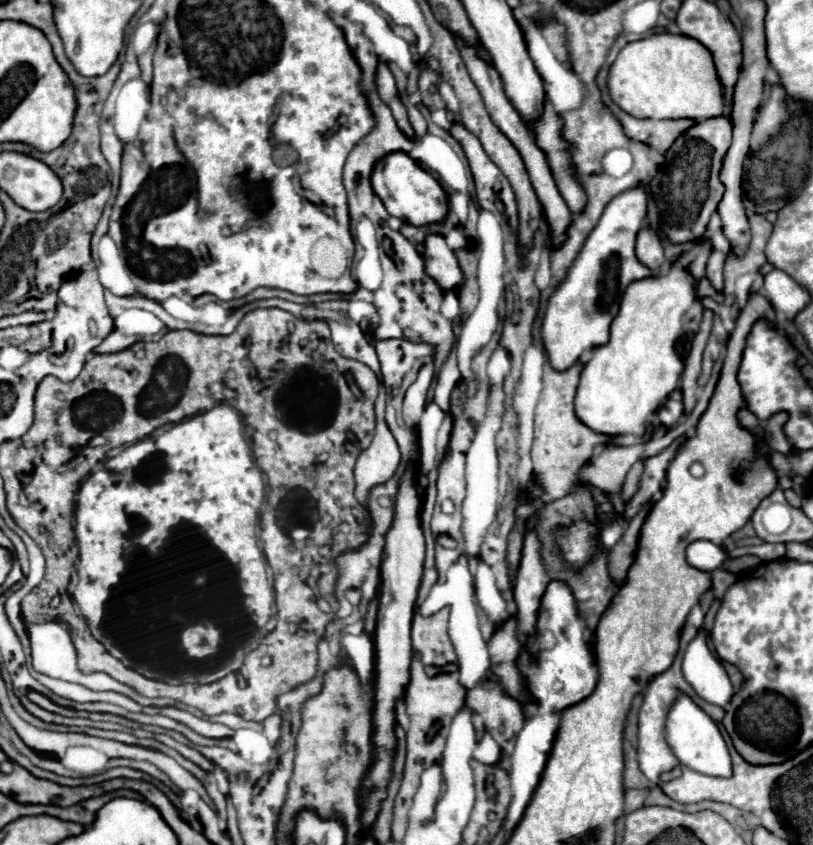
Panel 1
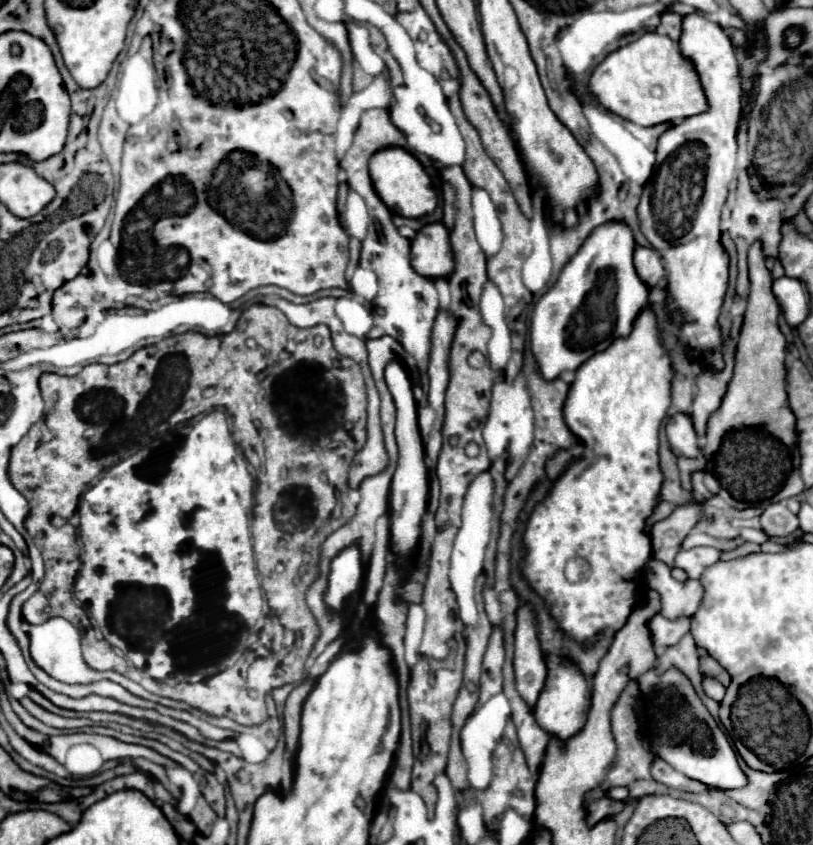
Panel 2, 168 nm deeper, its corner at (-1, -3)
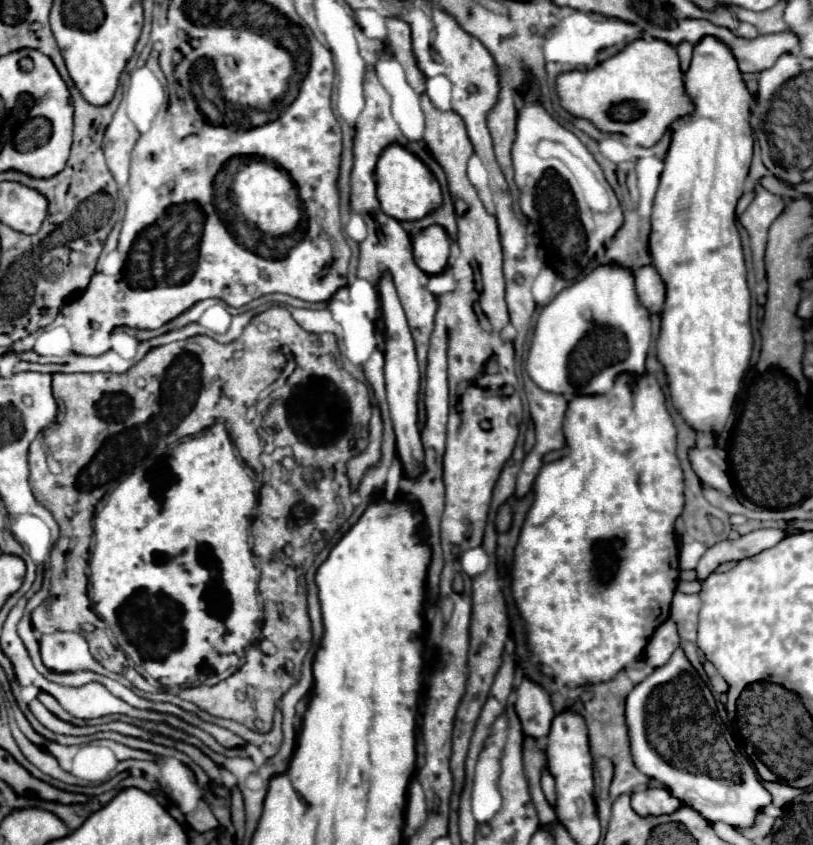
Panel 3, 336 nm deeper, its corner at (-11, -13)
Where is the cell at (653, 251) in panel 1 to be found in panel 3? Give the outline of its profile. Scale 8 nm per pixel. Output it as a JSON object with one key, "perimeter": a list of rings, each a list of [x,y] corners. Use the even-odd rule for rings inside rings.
{"perimeter":[[[651,264],[643,266],[635,274],[635,290],[637,290],[639,304],[645,306],[649,314],[661,314],[663,300],[665,300],[665,288],[663,288],[661,276],[655,272]]]}

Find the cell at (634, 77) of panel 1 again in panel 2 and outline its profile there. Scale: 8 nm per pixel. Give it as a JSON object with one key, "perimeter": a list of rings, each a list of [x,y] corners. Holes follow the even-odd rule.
{"perimeter":[[[647,32],[639,40],[611,52],[593,70],[589,84],[603,108],[639,126],[683,120],[709,110],[693,60],[681,54],[675,40],[655,32]]]}

